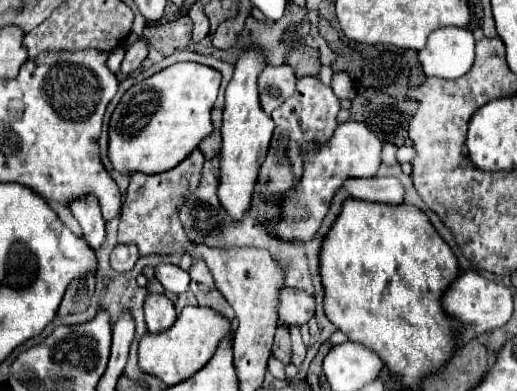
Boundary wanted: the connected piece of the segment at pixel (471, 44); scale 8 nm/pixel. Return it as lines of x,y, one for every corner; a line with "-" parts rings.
440,27
430,33
418,59
428,77
458,79
470,71
474,55
476,39
470,29

